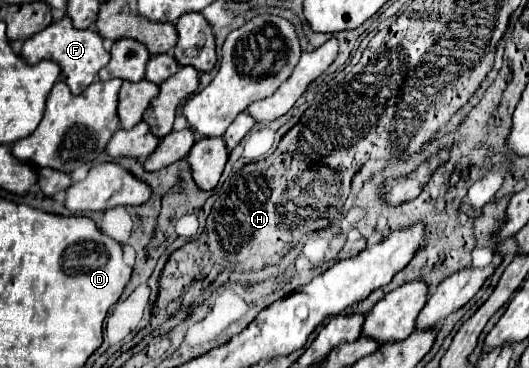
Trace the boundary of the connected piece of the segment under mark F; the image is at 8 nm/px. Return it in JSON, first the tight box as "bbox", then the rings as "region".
{"bbox":[20,16,110,96],"region":[[[64,16],[58,22],[52,22],[48,28],[44,28],[42,32],[34,34],[32,38],[28,38],[22,46],[20,56],[26,60],[26,64],[34,66],[42,60],[52,60],[60,66],[60,74],[62,80],[68,84],[68,88],[72,90],[74,96],[78,96],[80,92],[84,92],[98,76],[98,70],[104,68],[110,60],[110,52],[104,50],[102,46],[102,38],[96,30],[76,30],[70,24],[70,18]]]}

